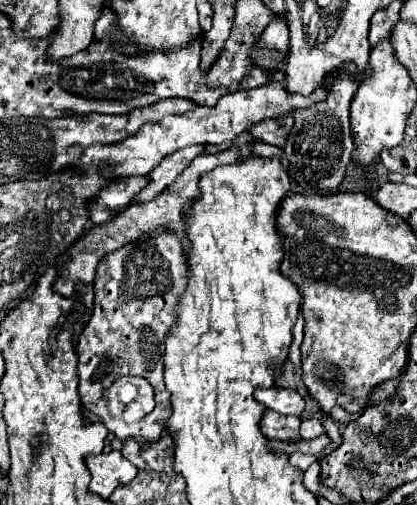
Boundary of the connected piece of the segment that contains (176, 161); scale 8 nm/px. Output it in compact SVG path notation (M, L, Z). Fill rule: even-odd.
M185 147L179 149L175 153L171 153L169 157L165 157L157 167L153 167L147 173L147 187L141 189L141 193L137 193L137 197L133 197L131 203L145 203L151 201L153 197L157 197L157 193L161 193L161 189L165 189L165 185L171 185L177 179L177 173L181 173L181 169L185 169L185 165L189 165L189 161L193 161L197 155L203 153L205 147Z

